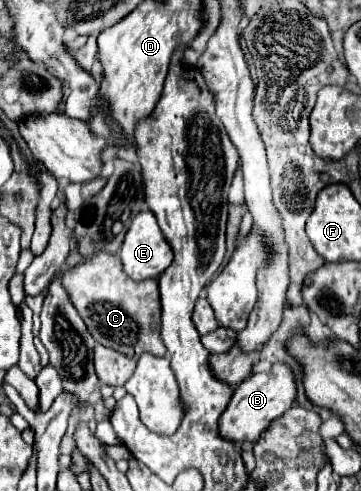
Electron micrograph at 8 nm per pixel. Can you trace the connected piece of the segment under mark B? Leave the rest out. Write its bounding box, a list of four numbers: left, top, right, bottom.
[219,362,297,442]

